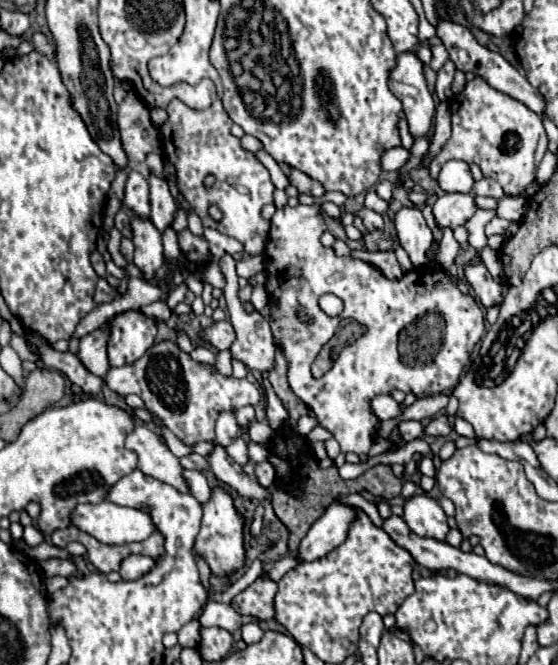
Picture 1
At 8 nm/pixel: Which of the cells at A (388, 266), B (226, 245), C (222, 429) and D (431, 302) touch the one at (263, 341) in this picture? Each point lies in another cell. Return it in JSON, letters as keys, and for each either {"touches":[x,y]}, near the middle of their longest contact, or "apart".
{"A":"apart","B":{"touches":[224,254]},"C":"apart","D":{"touches":[266,317]}}

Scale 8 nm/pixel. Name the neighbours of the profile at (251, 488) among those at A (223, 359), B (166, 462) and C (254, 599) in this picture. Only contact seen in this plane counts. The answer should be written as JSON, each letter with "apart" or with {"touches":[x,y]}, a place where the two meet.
{"A":"apart","B":"apart","C":"apart"}

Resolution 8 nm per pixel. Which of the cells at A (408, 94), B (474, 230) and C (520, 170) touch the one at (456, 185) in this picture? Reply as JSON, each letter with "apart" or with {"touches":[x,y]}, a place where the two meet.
{"A":"apart","B":"apart","C":{"touches":[450,160]}}

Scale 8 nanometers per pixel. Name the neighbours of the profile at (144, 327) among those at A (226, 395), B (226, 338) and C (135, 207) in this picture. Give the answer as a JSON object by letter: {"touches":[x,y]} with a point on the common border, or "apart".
{"A":{"touches":[134,361]},"B":"apart","C":"apart"}

